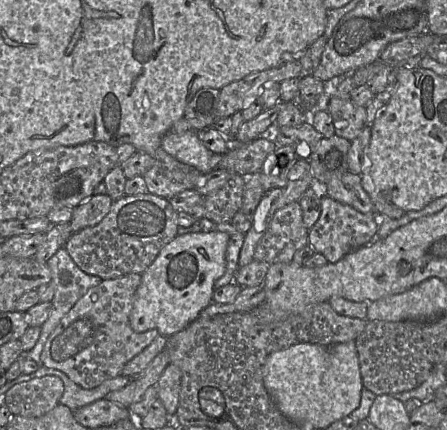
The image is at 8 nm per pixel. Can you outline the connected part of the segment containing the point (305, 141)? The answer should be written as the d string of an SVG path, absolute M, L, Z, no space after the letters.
M310 122L297 127L280 127L274 123L261 134L260 138L272 141L277 148L290 146L298 159L308 160L323 135Z

